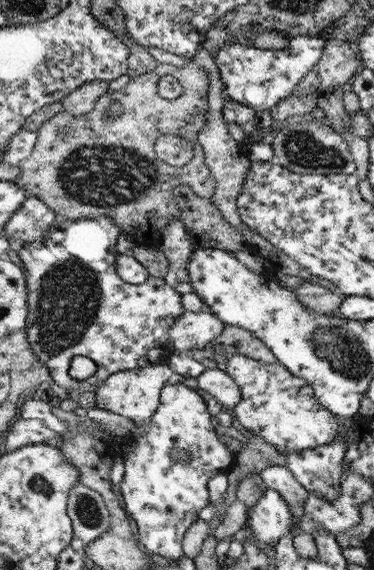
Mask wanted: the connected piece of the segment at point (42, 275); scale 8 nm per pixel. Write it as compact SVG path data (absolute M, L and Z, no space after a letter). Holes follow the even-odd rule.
M61 216L43 240L29 243L19 250L23 266L29 271L32 314L27 326L32 351L50 368L54 381L69 390L97 392L110 376L151 365L163 365L168 356L177 351L170 332L186 312L184 295L159 277L152 277L147 283L136 286L120 275L117 240L121 231L120 224L109 217L73 221ZM76 356L88 356L97 362L99 370L93 378L73 378L70 372Z

